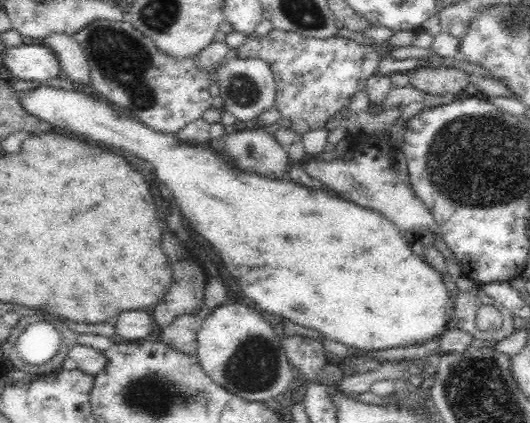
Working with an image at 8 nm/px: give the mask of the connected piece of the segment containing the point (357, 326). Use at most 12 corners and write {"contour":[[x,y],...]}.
{"contour":[[112,103],[24,111],[152,163],[241,293],[347,347],[455,327],[384,215]]}

